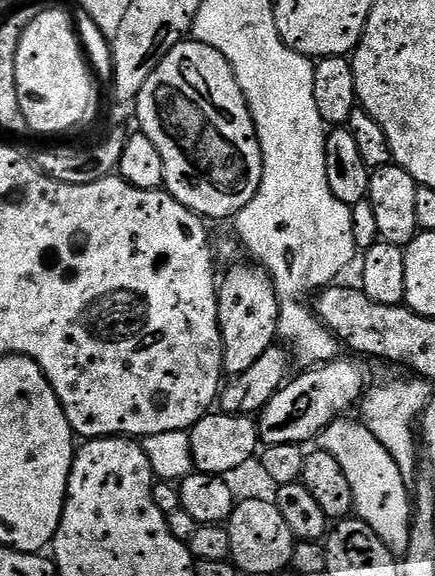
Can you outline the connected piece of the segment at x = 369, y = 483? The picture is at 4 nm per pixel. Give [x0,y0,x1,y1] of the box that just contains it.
[317,417,413,557]

